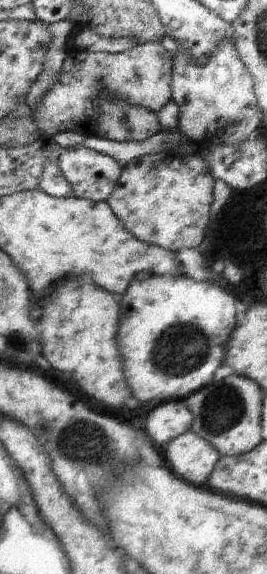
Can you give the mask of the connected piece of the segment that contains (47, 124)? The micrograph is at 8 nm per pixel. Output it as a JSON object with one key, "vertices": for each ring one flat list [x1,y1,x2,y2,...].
{"vertices":[[161,43,134,44,130,49,120,53,79,52,76,57,67,57,62,65,62,73,58,83,44,97,44,101,33,113,38,131,43,137,50,138,54,133,66,131,92,134,91,122,96,115,94,99,98,92,106,92,112,99,122,99,126,103,139,105,158,113,172,99,172,64,173,55,163,48]]}

